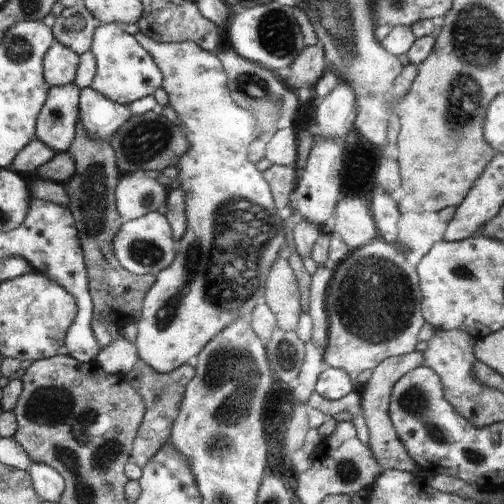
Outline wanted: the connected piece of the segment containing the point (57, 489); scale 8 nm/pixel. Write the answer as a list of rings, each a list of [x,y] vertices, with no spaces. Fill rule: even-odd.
[[[32,461],[32,466],[27,470],[31,474],[32,485],[43,501],[59,503],[65,489],[65,480],[59,472],[51,466],[38,464]]]

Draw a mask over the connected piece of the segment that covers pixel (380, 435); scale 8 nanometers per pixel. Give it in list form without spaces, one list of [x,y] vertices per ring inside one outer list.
[[[414,351],[402,356],[388,357],[386,360],[382,360],[382,362],[374,368],[370,380],[359,388],[362,415],[364,416],[364,420],[366,420],[369,430],[371,452],[375,460],[378,461],[381,468],[384,470],[396,469],[410,473],[420,472],[420,466],[408,456],[408,452],[403,448],[388,411],[393,386],[404,374],[408,374],[408,372],[414,370],[414,368],[422,365],[422,362],[424,362],[424,356],[422,356],[422,354],[424,354],[424,352]]]

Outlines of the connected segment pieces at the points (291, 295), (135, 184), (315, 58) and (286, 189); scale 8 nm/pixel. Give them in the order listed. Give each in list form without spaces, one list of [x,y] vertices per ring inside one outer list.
[[[278,258],[268,272],[264,286],[265,303],[276,317],[277,328],[296,331],[302,313],[301,296],[290,262]]]
[[[135,174],[121,175],[115,188],[115,202],[125,220],[138,219],[160,206],[167,206],[169,190],[160,180]]]
[[[320,44],[305,46],[292,62],[291,74],[285,83],[292,90],[305,87],[313,89],[327,69],[323,46]]]
[[[273,164],[263,172],[263,176],[270,186],[276,208],[282,210],[288,206],[290,196],[293,198],[293,190],[298,181],[298,169],[296,167]]]

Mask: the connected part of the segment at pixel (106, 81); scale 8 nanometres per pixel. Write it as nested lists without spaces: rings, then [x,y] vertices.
[[[123,23],[103,24],[95,30],[91,51],[97,68],[91,87],[112,102],[129,105],[135,100],[153,96],[158,88],[162,88],[163,76],[151,53],[134,35],[124,31],[122,25]]]

